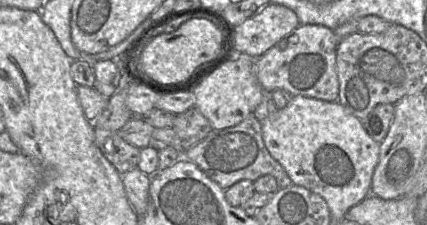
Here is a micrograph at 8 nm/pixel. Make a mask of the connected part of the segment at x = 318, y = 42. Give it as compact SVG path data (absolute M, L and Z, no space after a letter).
M301 24L287 38L255 60L255 75L268 92L282 89L292 96L305 96L328 102L338 101L339 81L336 71L338 39L323 25Z

